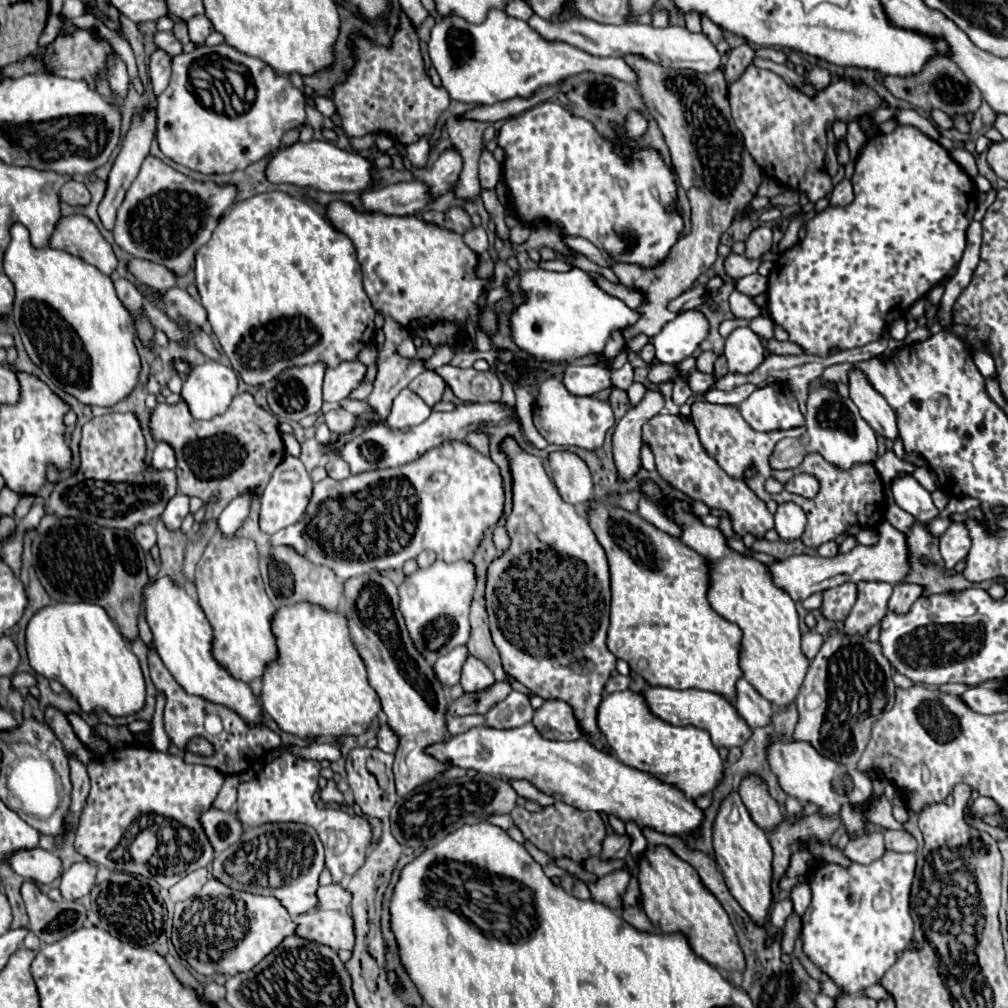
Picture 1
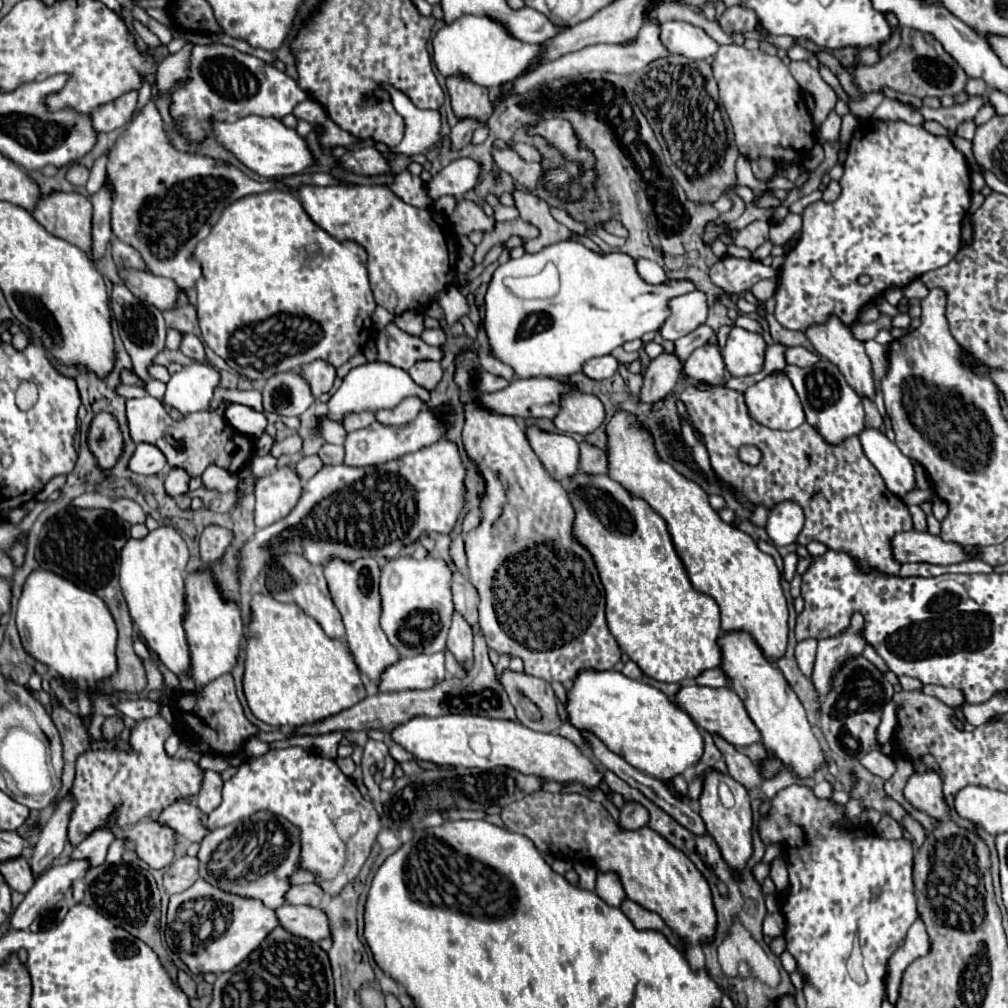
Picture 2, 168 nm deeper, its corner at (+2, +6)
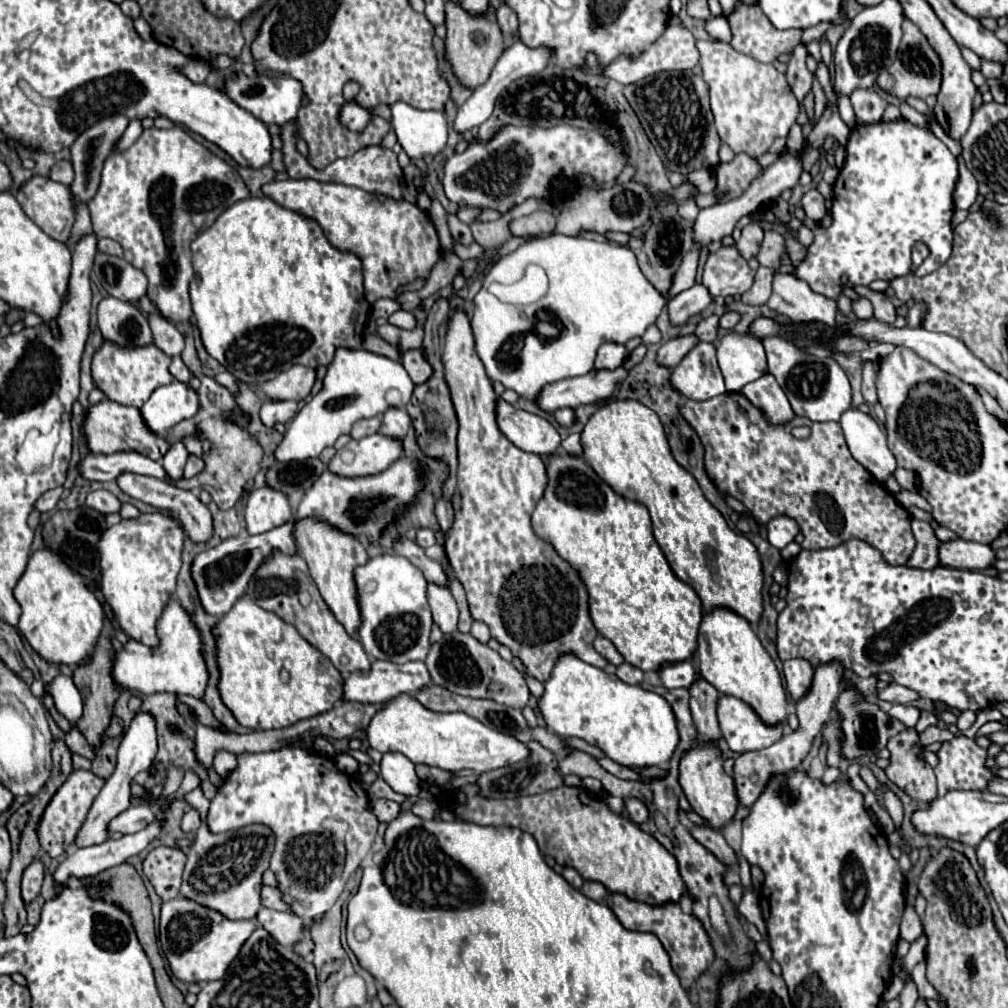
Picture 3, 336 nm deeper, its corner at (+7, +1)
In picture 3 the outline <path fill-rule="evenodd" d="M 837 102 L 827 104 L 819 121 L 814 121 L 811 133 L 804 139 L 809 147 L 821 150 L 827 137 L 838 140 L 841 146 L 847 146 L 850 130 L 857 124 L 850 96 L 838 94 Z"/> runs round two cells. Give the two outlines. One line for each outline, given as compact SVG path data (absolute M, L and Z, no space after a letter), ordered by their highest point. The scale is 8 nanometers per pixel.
M838 94L836 99L841 119L849 127L849 130L854 129L855 124L857 124L857 118L850 101L850 96Z
M838 102L827 104L825 111L821 115L819 121L814 121L811 133L804 139L809 147L821 150L827 137L831 136L838 140L841 146L847 146L850 130L849 127L841 119Z

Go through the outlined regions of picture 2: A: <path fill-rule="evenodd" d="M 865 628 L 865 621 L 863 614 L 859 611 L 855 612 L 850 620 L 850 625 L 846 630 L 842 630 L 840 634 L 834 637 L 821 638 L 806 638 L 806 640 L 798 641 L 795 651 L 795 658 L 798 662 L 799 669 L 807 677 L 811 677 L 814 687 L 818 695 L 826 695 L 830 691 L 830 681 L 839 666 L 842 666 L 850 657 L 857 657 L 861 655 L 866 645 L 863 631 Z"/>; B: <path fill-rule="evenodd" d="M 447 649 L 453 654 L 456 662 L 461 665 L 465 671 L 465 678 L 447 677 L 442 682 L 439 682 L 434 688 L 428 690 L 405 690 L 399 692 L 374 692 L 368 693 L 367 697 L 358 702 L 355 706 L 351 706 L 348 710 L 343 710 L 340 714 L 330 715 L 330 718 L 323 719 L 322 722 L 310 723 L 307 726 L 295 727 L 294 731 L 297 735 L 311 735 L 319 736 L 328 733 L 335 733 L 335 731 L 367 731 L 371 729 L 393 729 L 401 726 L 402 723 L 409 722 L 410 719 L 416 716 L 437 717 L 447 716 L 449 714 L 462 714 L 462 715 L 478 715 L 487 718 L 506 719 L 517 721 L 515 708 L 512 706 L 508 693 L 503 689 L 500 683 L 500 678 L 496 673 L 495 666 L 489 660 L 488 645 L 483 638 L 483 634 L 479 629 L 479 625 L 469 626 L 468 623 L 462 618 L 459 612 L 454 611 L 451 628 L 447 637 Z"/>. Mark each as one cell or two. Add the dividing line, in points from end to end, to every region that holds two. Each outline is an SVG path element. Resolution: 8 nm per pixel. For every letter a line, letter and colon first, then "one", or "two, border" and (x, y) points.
A: two, border (818, 640), (815, 658), (811, 676)
B: two, border (471, 627), (474, 660), (473, 666), (467, 673)

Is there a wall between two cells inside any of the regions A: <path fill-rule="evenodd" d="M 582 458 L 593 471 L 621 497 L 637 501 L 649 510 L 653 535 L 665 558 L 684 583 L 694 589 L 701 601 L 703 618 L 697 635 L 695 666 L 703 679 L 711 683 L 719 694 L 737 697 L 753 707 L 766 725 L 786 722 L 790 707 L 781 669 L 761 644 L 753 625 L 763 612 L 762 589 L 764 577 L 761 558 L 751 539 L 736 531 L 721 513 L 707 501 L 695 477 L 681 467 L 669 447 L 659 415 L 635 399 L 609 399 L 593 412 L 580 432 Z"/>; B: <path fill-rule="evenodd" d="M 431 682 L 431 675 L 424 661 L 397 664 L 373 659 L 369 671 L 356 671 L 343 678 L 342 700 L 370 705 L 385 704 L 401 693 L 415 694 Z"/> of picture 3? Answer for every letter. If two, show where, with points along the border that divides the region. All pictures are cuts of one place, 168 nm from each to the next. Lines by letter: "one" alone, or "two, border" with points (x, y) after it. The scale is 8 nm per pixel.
A: two, border (703, 612), (707, 612), (715, 606), (724, 606), (741, 614), (752, 625)
B: one

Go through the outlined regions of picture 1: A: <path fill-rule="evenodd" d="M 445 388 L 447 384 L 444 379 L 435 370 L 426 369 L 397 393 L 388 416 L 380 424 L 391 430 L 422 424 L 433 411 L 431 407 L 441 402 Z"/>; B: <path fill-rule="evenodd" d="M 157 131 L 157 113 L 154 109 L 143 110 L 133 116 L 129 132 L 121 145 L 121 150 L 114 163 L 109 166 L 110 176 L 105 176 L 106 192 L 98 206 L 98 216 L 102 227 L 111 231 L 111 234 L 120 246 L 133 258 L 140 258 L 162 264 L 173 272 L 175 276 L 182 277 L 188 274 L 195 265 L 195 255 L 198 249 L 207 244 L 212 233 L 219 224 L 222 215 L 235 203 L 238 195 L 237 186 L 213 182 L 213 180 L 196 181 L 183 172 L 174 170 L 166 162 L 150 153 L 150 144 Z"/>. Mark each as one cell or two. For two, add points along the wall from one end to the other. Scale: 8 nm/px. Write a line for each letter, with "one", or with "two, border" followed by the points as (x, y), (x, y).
A: two, border (407, 386), (418, 395), (430, 407)
B: two, border (149, 152), (143, 158), (137, 174), (125, 191), (123, 200), (117, 207), (111, 231)

